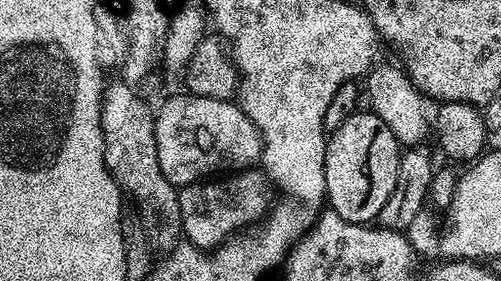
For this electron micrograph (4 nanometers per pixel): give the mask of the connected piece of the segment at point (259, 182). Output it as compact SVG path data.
M240 170L235 174L205 178L197 180L195 184L183 185L176 197L180 226L187 243L195 248L211 250L223 244L229 236L237 235L241 230L263 221L274 204L272 192L273 185L260 170Z

